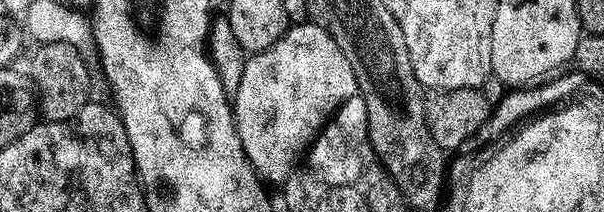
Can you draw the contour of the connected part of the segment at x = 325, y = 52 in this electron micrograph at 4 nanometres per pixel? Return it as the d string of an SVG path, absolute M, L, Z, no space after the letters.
M312 21L290 26L284 37L266 51L250 54L245 60L243 77L231 99L233 122L237 125L237 136L245 150L254 171L262 180L284 184L297 170L303 156L313 145L313 140L321 133L321 128L352 95L358 94L357 78L351 61L335 45L335 41Z

